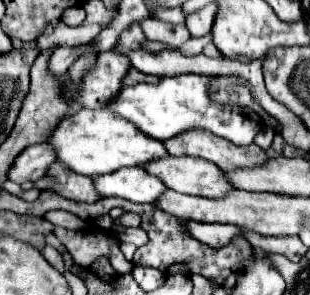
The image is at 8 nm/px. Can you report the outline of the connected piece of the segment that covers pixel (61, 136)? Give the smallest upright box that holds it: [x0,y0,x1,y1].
[49,110,169,176]

